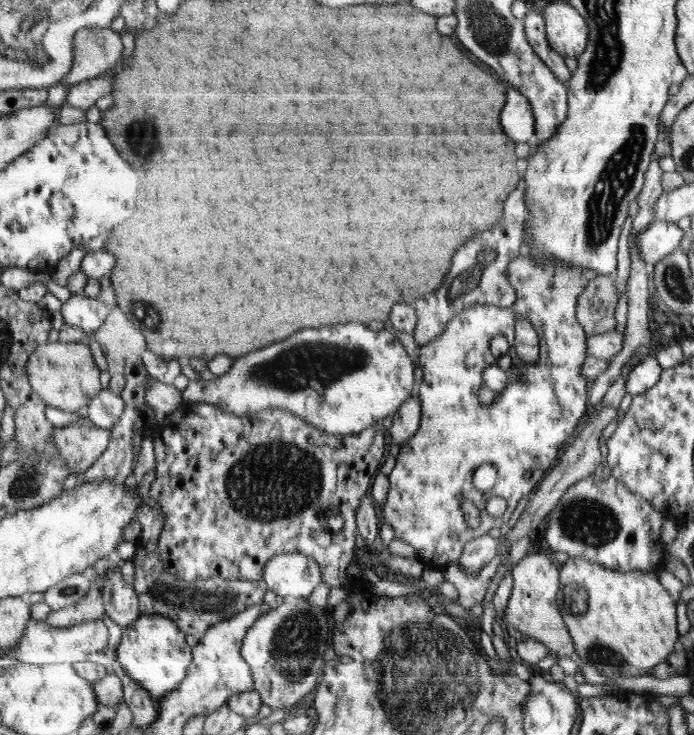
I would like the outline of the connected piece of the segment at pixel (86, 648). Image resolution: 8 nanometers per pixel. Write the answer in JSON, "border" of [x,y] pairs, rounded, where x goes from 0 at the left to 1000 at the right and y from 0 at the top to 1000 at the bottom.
{"border":[[[157,838],[108,852],[73,850],[66,844],[45,841],[32,871],[26,871],[29,878],[17,882],[10,893],[30,902],[55,905],[130,899],[160,912],[170,901],[170,879],[179,859],[180,854]]]}

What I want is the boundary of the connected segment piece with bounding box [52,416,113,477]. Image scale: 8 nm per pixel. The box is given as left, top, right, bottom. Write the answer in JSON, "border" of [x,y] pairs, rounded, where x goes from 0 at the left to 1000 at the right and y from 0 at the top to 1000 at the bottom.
{"border":[[[122,566],[108,577],[98,574],[94,582],[81,581],[75,597],[86,610],[86,616],[94,623],[94,629],[97,629],[97,637],[101,637],[101,644],[105,645],[108,642],[118,649],[124,639],[131,638],[131,634],[137,633],[137,629],[141,629],[143,623],[147,623],[148,618],[153,616],[161,600],[161,586],[161,584],[150,584],[137,578]]]}

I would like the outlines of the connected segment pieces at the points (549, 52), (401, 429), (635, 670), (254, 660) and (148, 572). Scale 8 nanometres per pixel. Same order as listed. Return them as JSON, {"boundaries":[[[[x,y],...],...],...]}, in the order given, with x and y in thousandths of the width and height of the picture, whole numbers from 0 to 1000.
{"boundaries":[[[[762,10],[759,20],[755,24],[758,33],[758,48],[765,63],[769,63],[771,71],[787,84],[794,95],[818,117],[824,98],[814,90],[814,76],[807,75],[790,56],[787,45],[787,24],[774,19]]],[[[605,539],[589,540],[566,566],[559,589],[575,607],[584,604],[604,585],[608,573],[608,544]]],[[[826,756],[818,758],[807,776],[810,797],[804,822],[827,868],[827,894],[836,903],[854,906],[875,921],[931,920],[944,903],[970,887],[976,871],[973,822],[944,781],[892,778]]],[[[412,814],[363,852],[354,863],[349,888],[367,922],[367,940],[390,966],[422,966],[425,958],[448,944],[457,920],[468,906],[468,890],[478,884],[480,841],[477,829],[458,826],[445,814]]],[[[203,684],[195,706],[203,713],[205,724],[195,739],[195,755],[189,759],[195,770],[193,796],[202,814],[205,835],[229,835],[269,849],[271,857],[288,869],[300,854],[318,845],[330,844],[352,830],[379,820],[386,795],[380,789],[326,788],[318,782],[298,789],[271,792],[239,777],[233,765],[229,733],[238,712],[226,694],[215,686]]]]}

